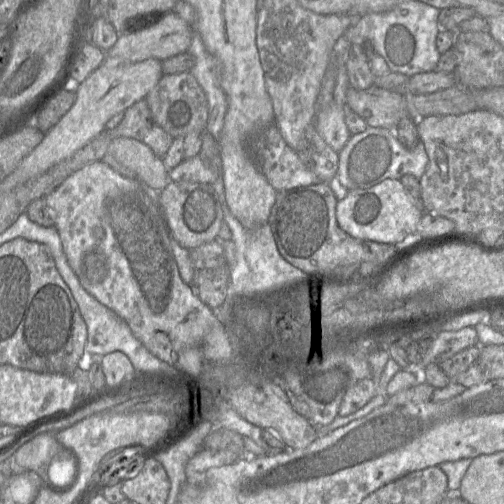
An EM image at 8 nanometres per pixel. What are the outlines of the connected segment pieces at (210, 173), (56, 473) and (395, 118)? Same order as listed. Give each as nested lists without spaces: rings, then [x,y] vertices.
[[[199,154],[184,159],[178,166],[169,170],[171,182],[197,182],[212,184],[220,175],[220,154],[211,162],[205,161]]]
[[[61,446],[59,452],[52,458],[47,471],[41,471],[44,483],[55,489],[66,489],[76,475],[76,458],[73,453]]]
[[[350,86],[346,92],[345,106],[357,113],[370,127],[394,129],[401,120],[409,117],[404,95],[377,86],[365,90]]]

